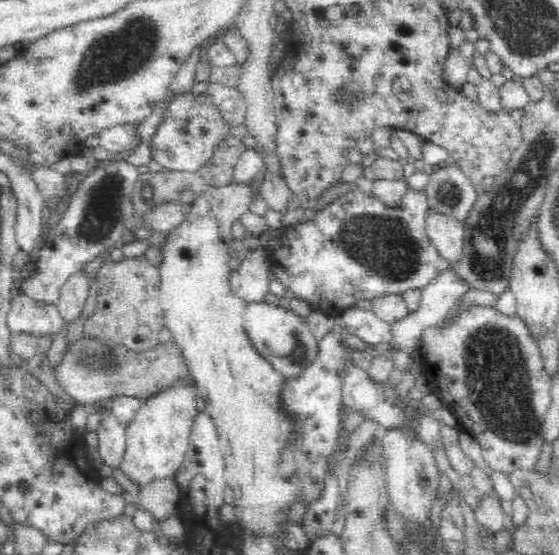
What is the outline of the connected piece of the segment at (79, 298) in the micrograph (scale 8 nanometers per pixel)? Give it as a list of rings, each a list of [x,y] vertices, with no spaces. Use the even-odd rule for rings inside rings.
[[[75,273],[60,286],[57,297],[57,311],[65,324],[75,322],[81,316],[89,295],[87,277]]]

